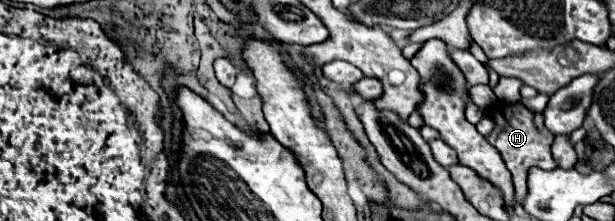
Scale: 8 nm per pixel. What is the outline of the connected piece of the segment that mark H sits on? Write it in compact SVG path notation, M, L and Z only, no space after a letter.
M494 101L490 105L490 109L486 111L492 119L494 119L494 129L488 135L488 143L492 147L496 147L496 151L502 155L508 171L512 173L512 183L514 183L514 191L516 191L516 205L524 203L524 195L528 193L528 171L532 167L540 167L544 171L556 169L556 161L550 153L552 147L552 135L550 131L544 127L544 115L542 113L534 113L530 111L526 105L522 103L506 103L506 101Z

